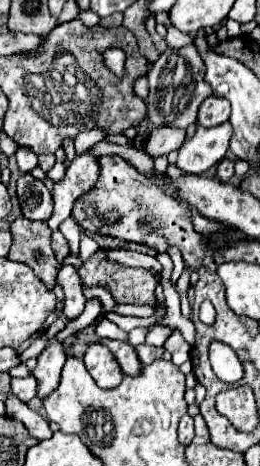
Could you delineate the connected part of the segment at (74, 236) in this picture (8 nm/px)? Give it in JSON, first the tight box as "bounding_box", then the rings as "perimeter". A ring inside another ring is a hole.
{"bounding_box":[59,218,81,256],"perimeter":[[[67,218],[61,226],[59,226],[59,230],[65,234],[65,238],[69,240],[70,247],[70,256],[77,256],[79,254],[79,245],[80,245],[80,235],[81,228],[79,228],[79,224],[73,220],[73,218]]]}

